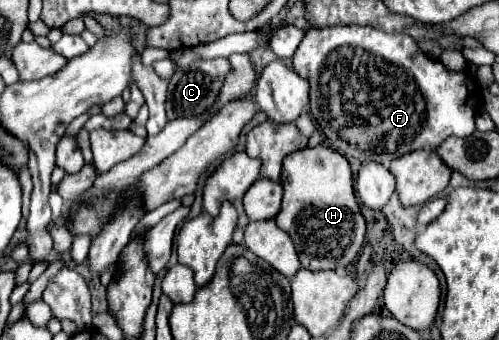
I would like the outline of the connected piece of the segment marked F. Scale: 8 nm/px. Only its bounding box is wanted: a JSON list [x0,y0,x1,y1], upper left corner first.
[292,26,478,168]

